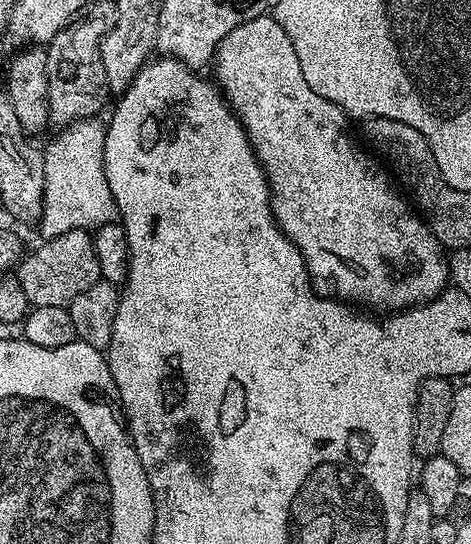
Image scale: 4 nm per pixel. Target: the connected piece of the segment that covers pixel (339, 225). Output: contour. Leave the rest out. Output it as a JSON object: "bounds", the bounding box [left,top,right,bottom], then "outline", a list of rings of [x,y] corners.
{"bounds":[215,16,449,311],"outline":[[[275,16],[255,17],[238,27],[234,27],[234,31],[230,31],[230,35],[226,35],[226,39],[222,39],[222,43],[216,49],[215,65],[215,84],[220,92],[224,94],[224,100],[228,102],[232,112],[239,117],[240,125],[248,136],[248,142],[252,144],[252,149],[256,152],[258,163],[264,168],[264,174],[268,180],[268,189],[272,193],[272,215],[276,219],[276,225],[290,238],[294,247],[300,249],[302,259],[308,268],[308,275],[313,282],[320,284],[321,281],[328,288],[325,290],[331,296],[345,303],[351,303],[356,307],[369,305],[372,309],[384,309],[380,311],[410,309],[413,305],[422,305],[424,302],[432,300],[432,298],[449,288],[448,257],[444,246],[440,244],[440,240],[435,237],[427,224],[413,212],[409,202],[403,196],[400,198],[396,194],[397,186],[394,184],[393,178],[387,172],[384,174],[376,166],[378,164],[377,158],[372,155],[367,157],[356,146],[356,141],[352,138],[351,131],[348,130],[350,118],[348,114],[342,111],[342,107],[330,103],[330,99],[322,99],[322,95],[318,95],[318,91],[310,91],[310,83],[306,83],[306,75],[302,75],[302,63],[298,63],[298,55],[294,52],[294,43],[290,43],[290,35],[286,35],[284,28],[276,22]]]}

